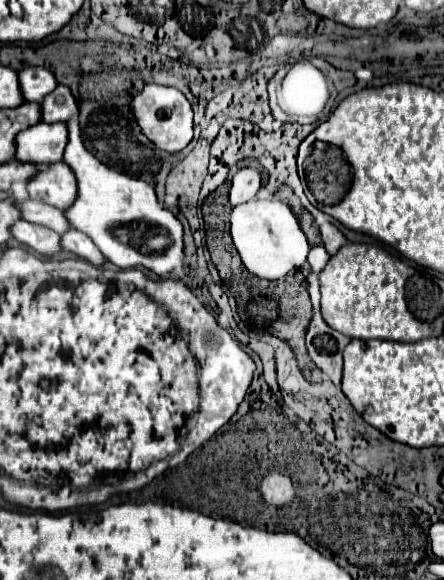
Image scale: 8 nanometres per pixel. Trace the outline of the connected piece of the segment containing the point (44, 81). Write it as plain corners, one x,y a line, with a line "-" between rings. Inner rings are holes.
30,66
20,70
20,86
24,90
24,100
28,102
44,102
56,84
56,76
44,66

